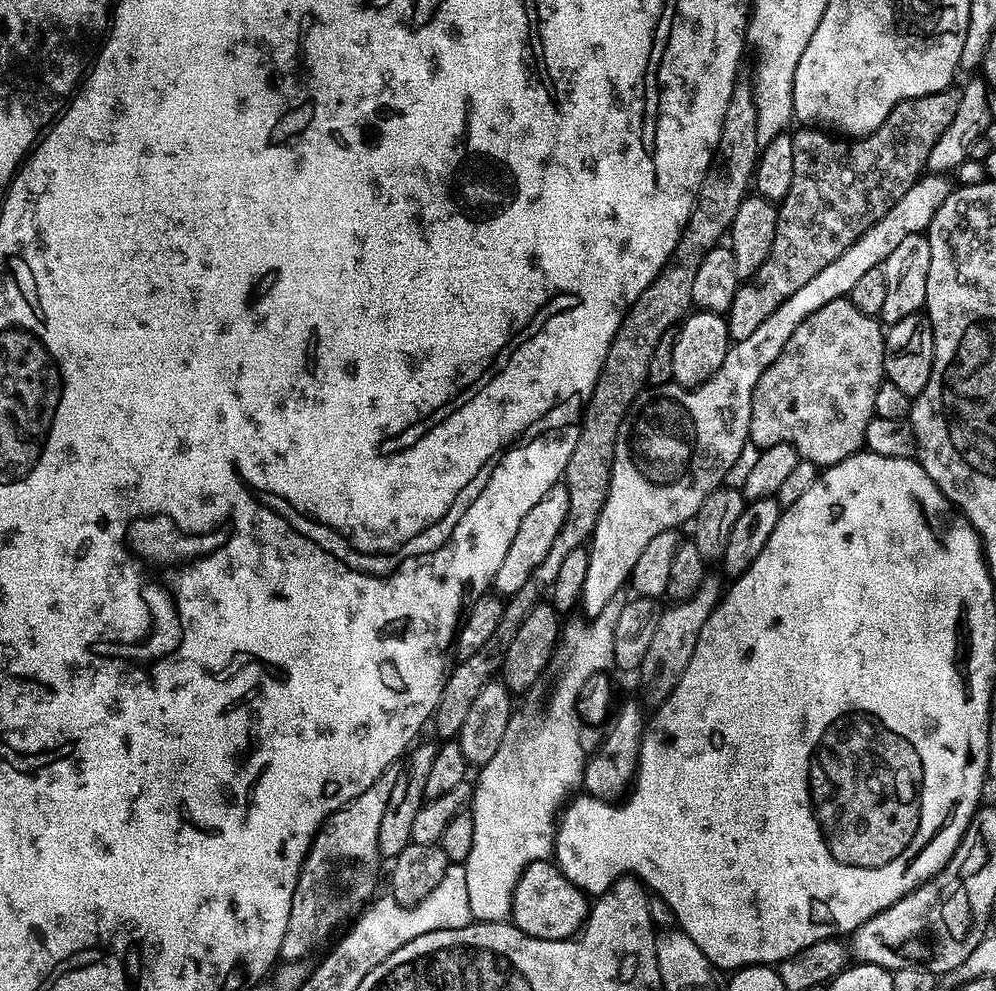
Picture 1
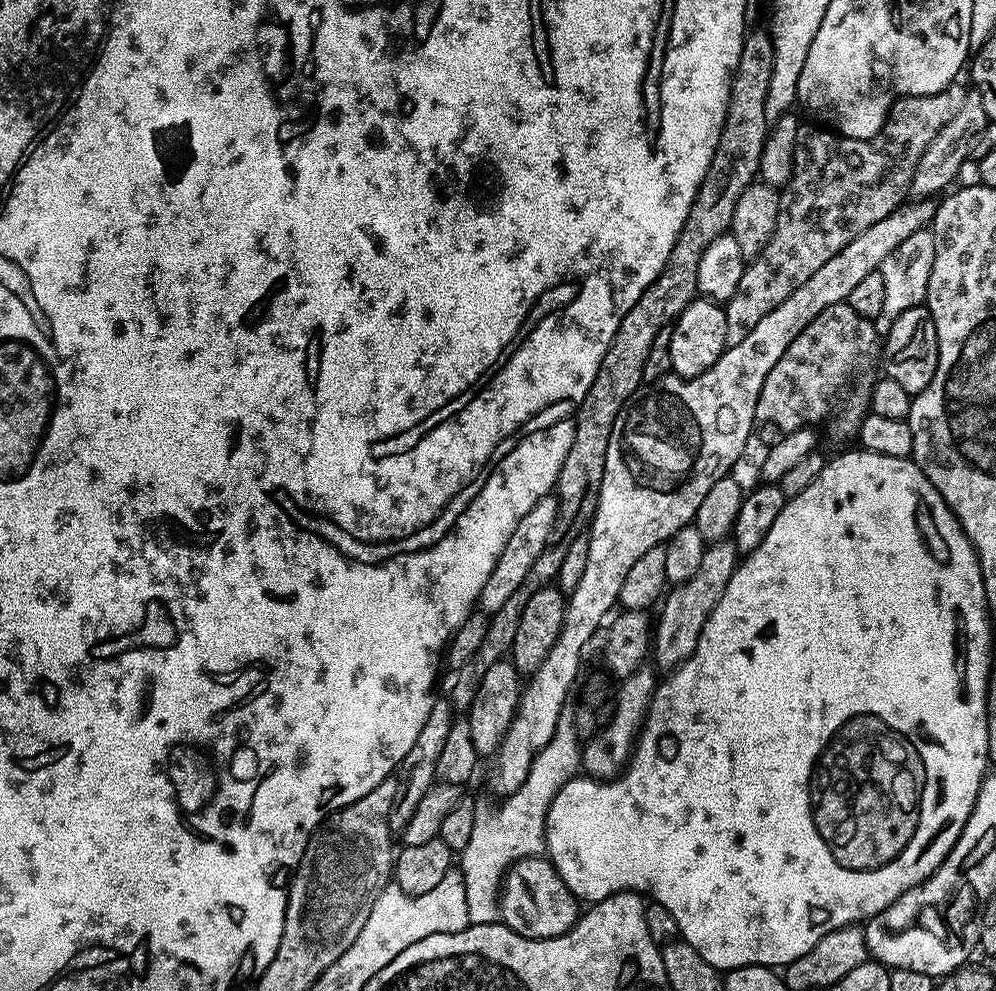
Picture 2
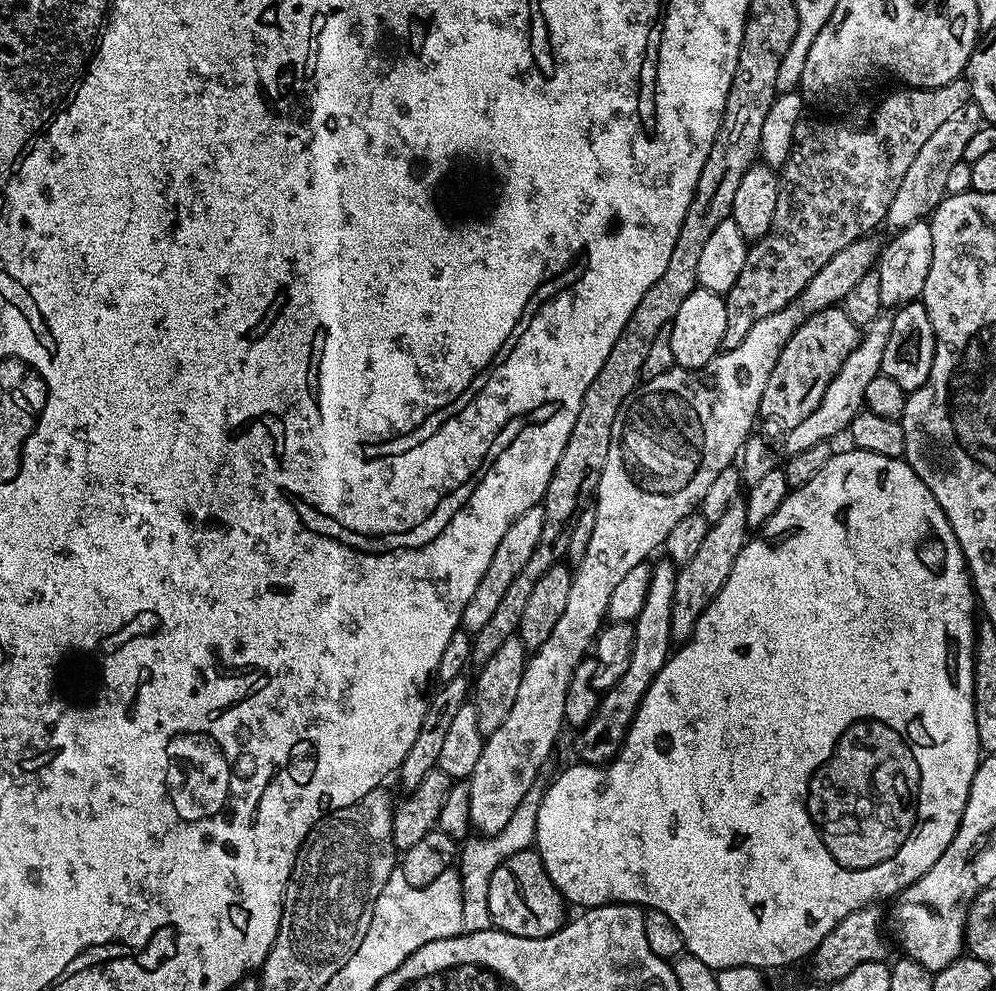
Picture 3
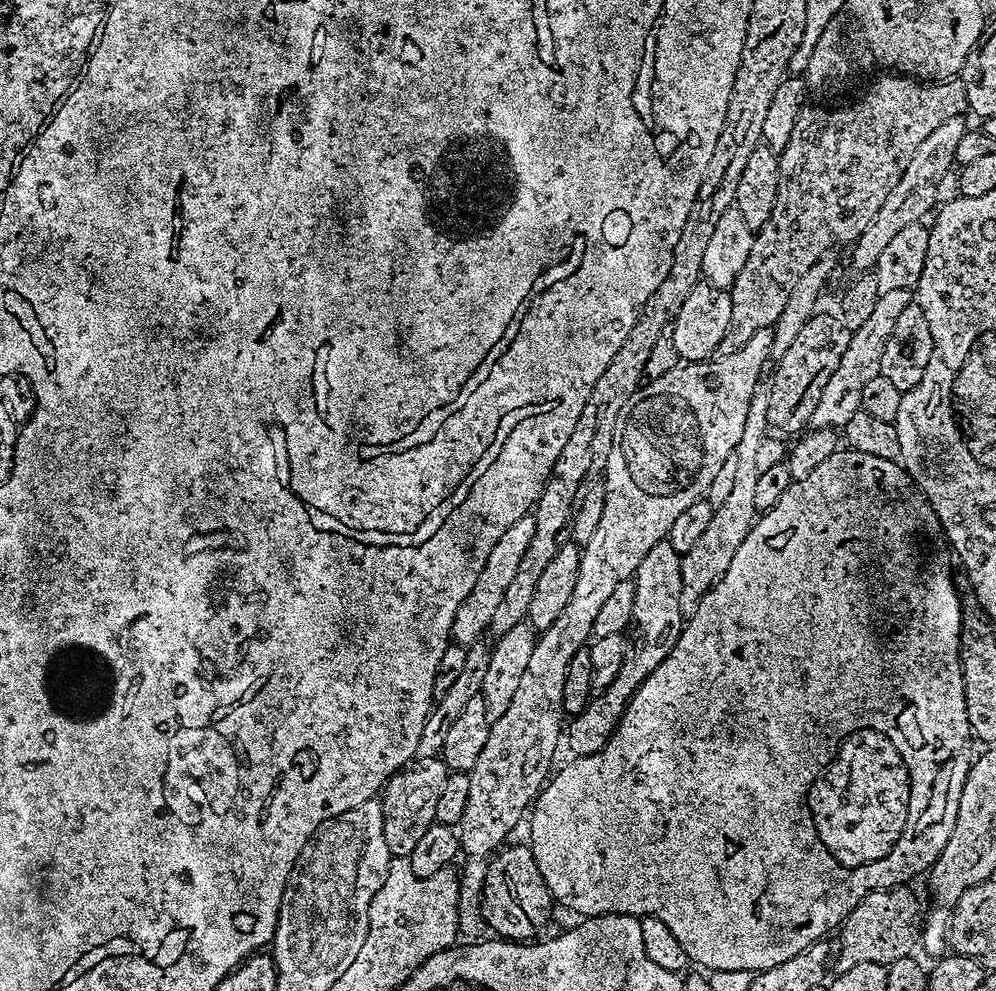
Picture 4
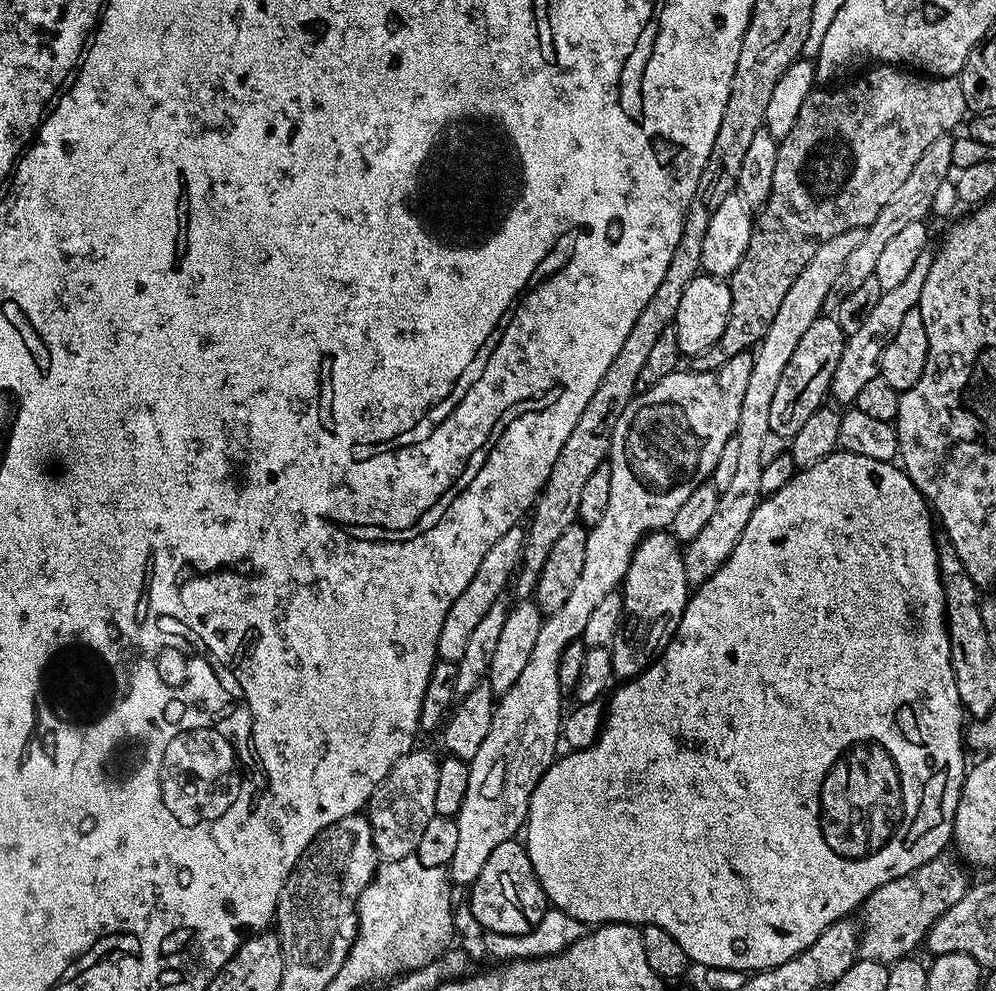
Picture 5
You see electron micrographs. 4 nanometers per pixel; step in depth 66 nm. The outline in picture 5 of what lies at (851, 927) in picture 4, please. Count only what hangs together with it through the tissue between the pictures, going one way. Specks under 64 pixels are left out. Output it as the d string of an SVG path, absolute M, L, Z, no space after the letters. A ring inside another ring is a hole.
M948 855L935 856L930 862L918 866L918 870L902 878L894 878L886 882L886 886L878 886L869 894L862 905L864 920L859 959L891 966L897 960L911 957L915 953L912 951L927 941L930 926L934 926L936 919L946 914L954 902L962 899L970 887L970 879L964 873L965 865L955 855Z

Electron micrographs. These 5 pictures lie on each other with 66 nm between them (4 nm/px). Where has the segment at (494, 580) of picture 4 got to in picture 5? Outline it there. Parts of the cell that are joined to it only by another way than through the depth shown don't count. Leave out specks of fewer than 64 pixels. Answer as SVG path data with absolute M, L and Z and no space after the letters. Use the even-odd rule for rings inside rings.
M523 527L511 528L506 530L506 534L502 534L502 538L498 538L498 542L494 542L494 546L490 546L490 550L486 550L486 558L482 558L482 563L478 565L478 574L474 574L474 578L470 578L470 586L466 586L466 590L462 590L458 598L454 598L454 606L446 610L446 622L442 622L442 630L436 643L436 655L439 659L455 662L462 658L470 633L486 615L486 610L490 610L490 606L494 606L494 602L505 595L504 587L507 584L509 587L516 574L524 553L525 535Z

